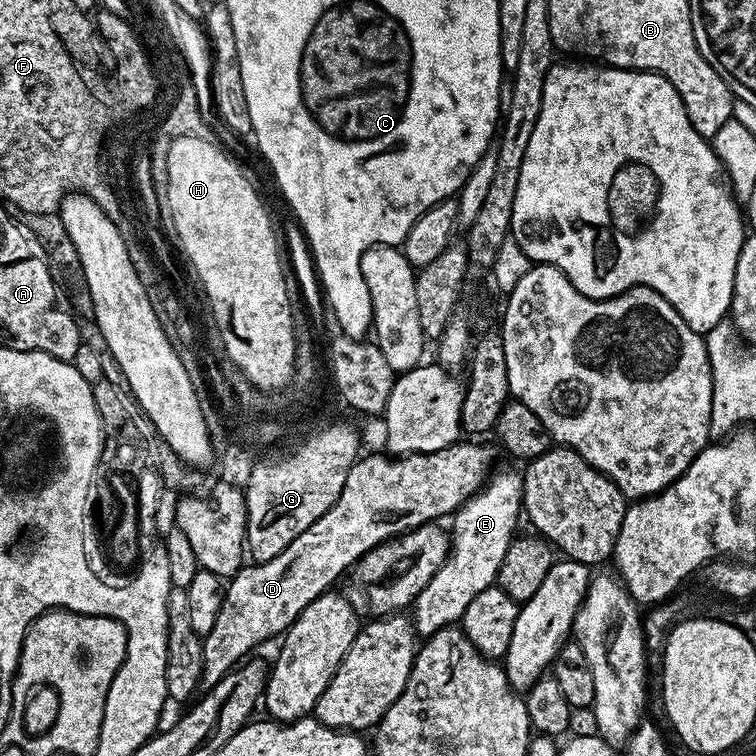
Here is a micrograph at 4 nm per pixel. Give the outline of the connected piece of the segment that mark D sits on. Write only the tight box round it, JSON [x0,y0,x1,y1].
[202,442,493,689]

